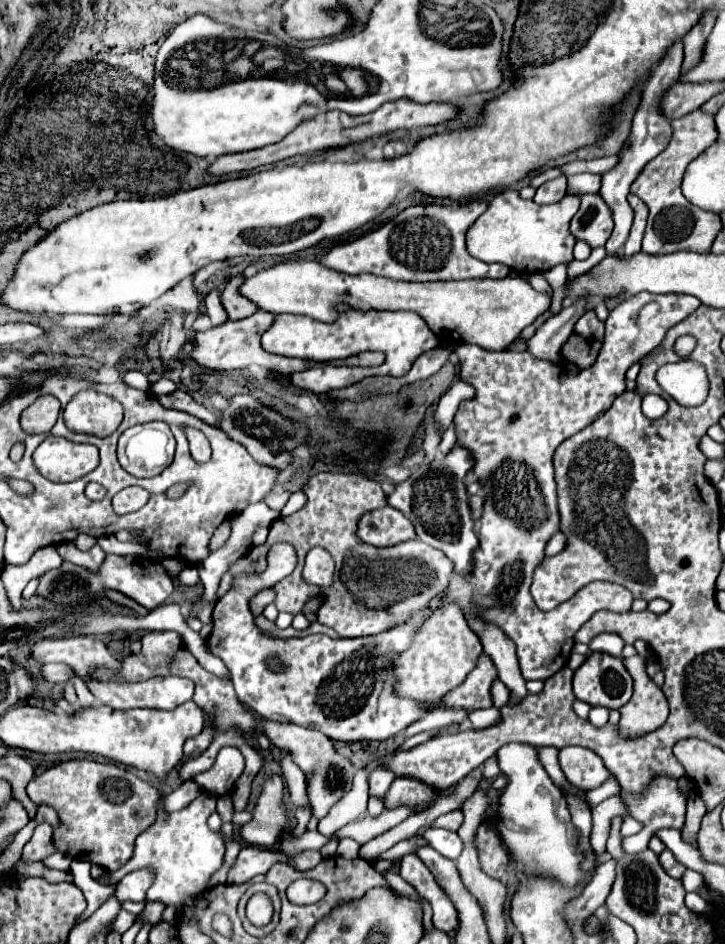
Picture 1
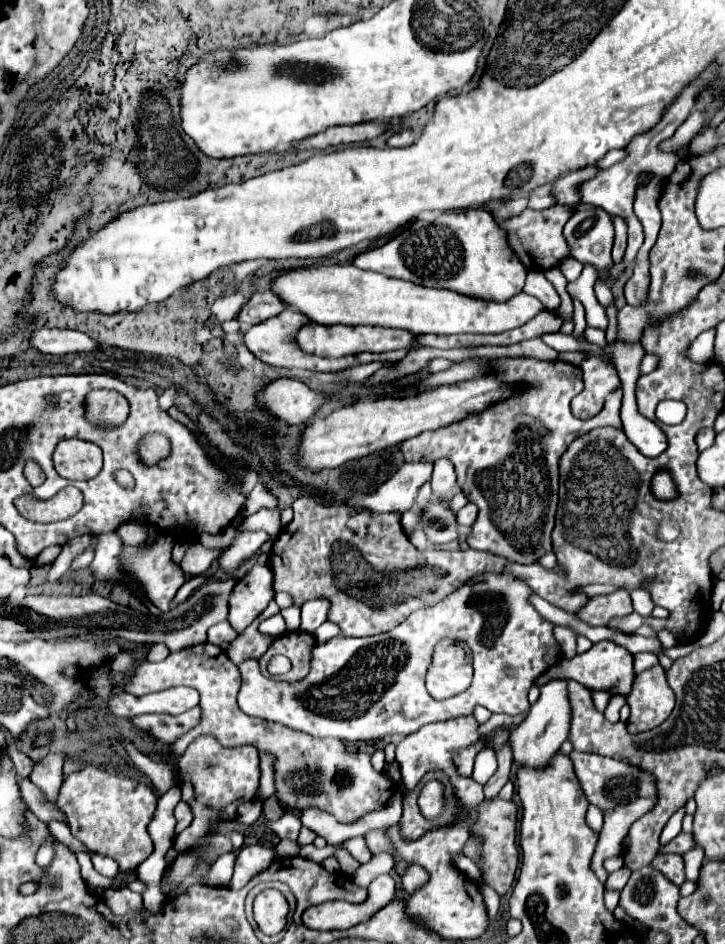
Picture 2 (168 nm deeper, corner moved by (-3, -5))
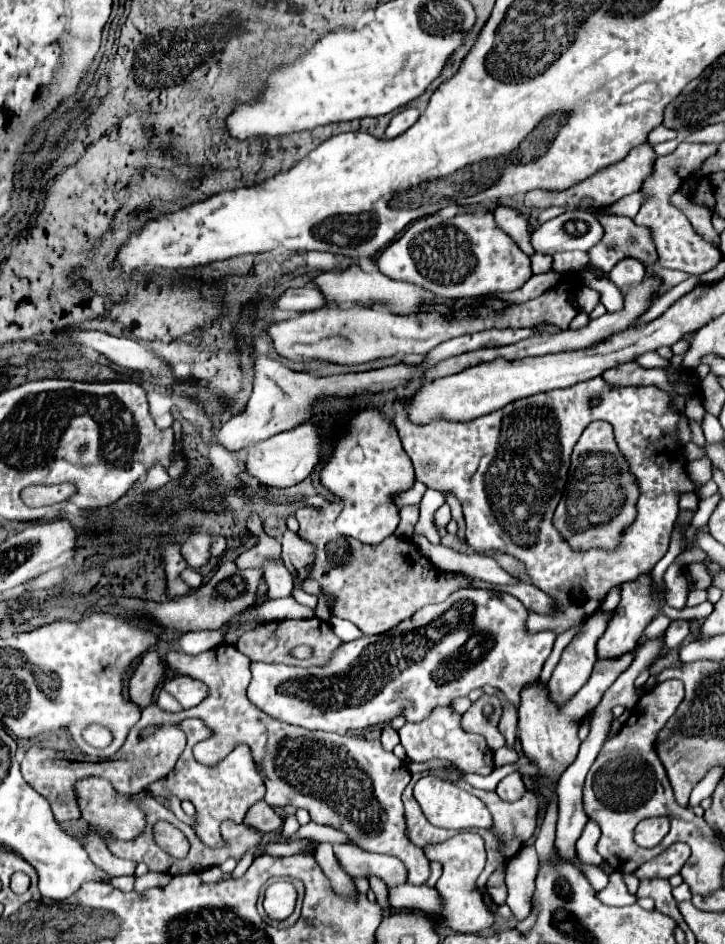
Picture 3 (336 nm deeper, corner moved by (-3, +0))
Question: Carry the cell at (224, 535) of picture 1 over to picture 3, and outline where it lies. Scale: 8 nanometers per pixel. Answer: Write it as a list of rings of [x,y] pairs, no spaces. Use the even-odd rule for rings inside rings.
[[[190,535],[182,543],[182,555],[192,569],[200,569],[208,563],[208,547],[210,547],[210,537],[208,535]]]

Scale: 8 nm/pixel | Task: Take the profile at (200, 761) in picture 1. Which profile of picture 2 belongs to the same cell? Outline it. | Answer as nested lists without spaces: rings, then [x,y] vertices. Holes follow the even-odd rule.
[[[246,802],[242,808],[238,808],[236,820],[242,824],[254,824],[262,814],[262,802]]]

